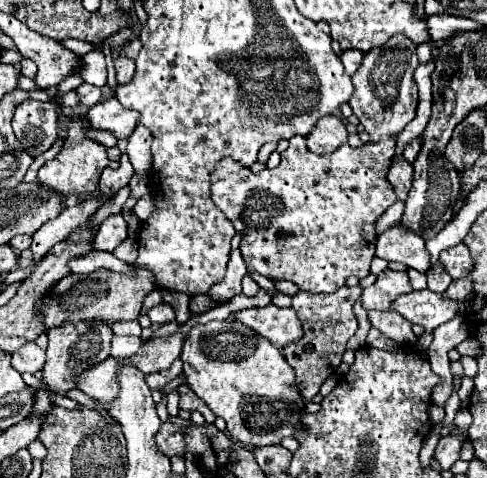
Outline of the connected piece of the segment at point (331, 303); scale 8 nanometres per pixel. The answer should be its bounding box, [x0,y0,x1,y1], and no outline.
[284,286,362,400]

